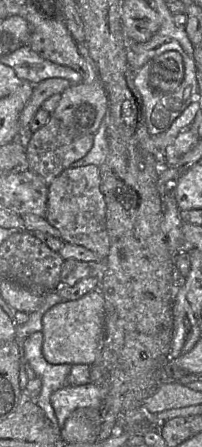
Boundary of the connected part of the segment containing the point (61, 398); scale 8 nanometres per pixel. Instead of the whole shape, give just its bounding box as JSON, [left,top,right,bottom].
[50,383,103,429]

